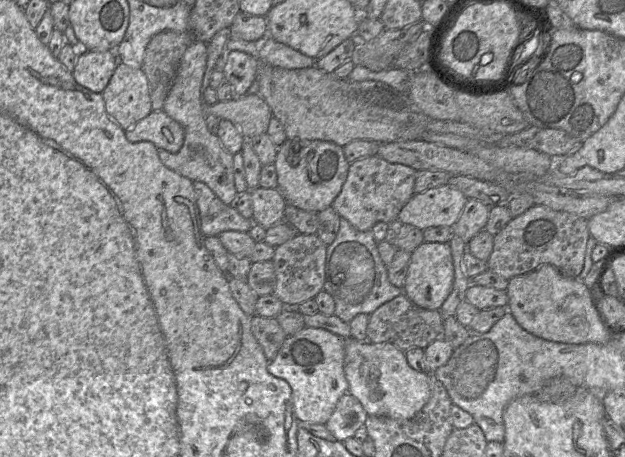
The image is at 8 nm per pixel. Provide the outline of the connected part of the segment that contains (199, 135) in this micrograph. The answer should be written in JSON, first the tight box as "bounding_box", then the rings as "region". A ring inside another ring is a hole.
{"bounding_box":[158,40,238,205],"region":[[[195,40],[187,47],[180,60],[172,87],[162,109],[183,127],[184,143],[177,153],[158,149],[158,156],[167,168],[192,182],[198,181],[206,184],[224,204],[232,205],[238,196],[233,175],[233,155],[223,147],[217,134],[210,133],[205,123],[202,83],[206,63],[207,44]]]}

